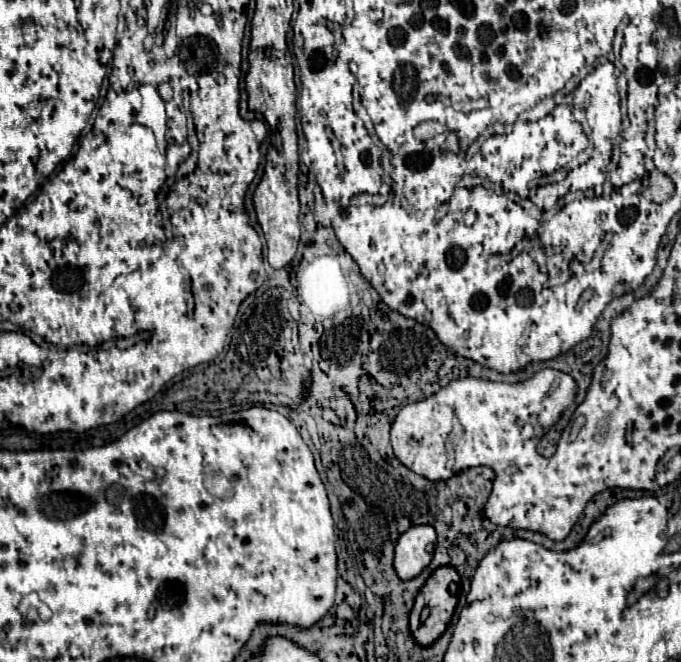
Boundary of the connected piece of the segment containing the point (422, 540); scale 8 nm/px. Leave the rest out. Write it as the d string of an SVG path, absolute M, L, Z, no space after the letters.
M413 526L395 546L393 566L401 580L417 578L431 562L435 550L435 530L431 526Z

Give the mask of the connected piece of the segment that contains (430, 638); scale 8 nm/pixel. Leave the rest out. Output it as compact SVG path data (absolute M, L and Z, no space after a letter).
M437 568L415 598L409 616L409 628L419 646L431 646L447 628L455 606L457 594L451 592L451 582L459 580L455 568Z

